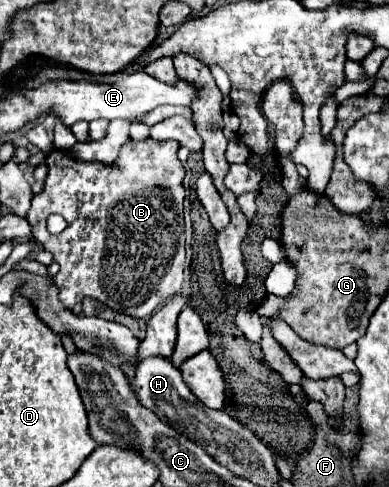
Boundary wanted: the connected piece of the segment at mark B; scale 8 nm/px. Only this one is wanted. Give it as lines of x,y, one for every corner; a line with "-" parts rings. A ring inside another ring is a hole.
128,140
114,164
102,162
78,162
64,150
52,150
46,156
48,176
44,190
34,194
32,208
28,212
28,222
34,228
34,238
44,250
52,252
54,262
60,264
60,272
54,276
58,286
58,298
66,308
84,298
94,298
116,312
148,318
166,300
176,296
182,288
186,250
184,250
184,176
186,170
178,160
180,144
174,140
158,142
-
50,214
60,214
68,226
62,234
52,236
46,230
46,218

